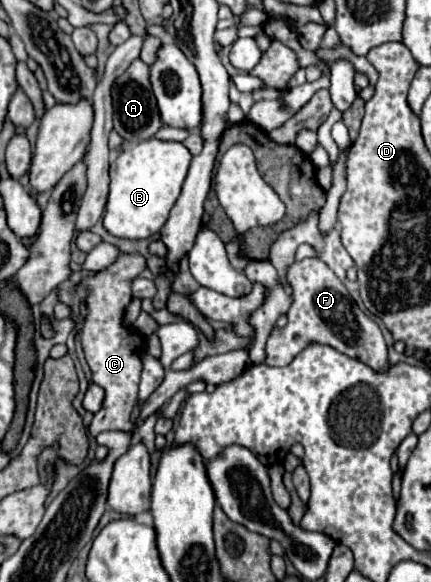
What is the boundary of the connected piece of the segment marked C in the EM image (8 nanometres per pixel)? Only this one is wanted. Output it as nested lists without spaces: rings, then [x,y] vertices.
[[[119,253],[115,263],[107,269],[97,271],[81,281],[87,287],[87,315],[81,329],[81,345],[85,359],[93,373],[93,383],[105,389],[103,407],[95,413],[89,435],[97,437],[101,431],[125,431],[133,433],[135,423],[131,421],[131,411],[137,403],[137,385],[141,377],[141,353],[145,351],[147,339],[141,333],[125,325],[125,309],[131,303],[131,281],[145,269],[145,257],[139,253]]]

